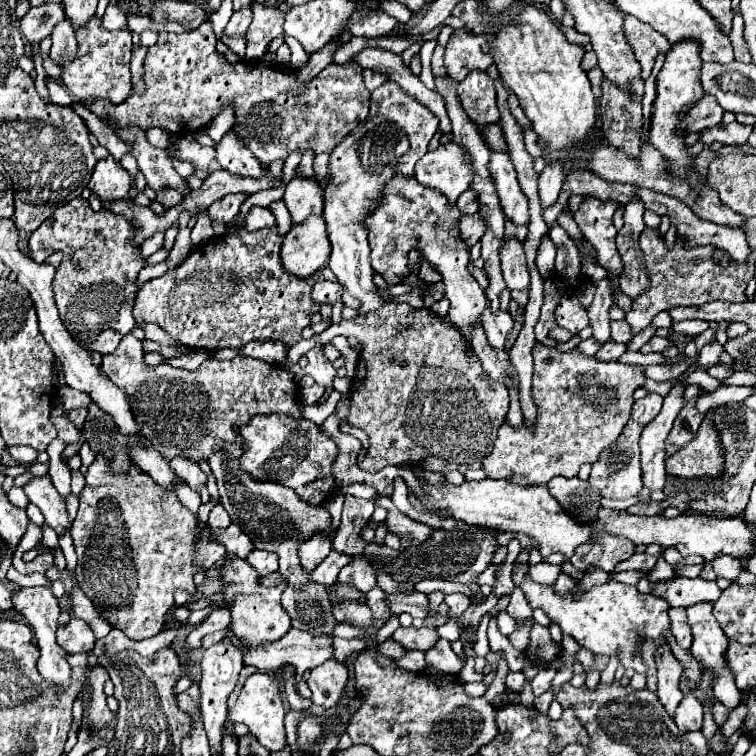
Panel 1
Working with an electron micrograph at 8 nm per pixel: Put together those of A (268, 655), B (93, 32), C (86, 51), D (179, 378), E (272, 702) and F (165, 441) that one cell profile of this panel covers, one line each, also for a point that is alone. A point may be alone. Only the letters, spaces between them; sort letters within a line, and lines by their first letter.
A
B C
D F
E

